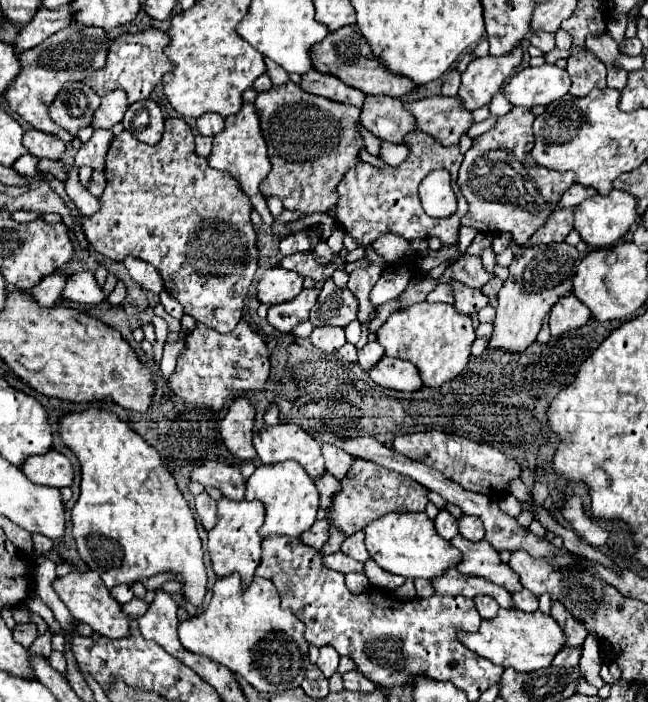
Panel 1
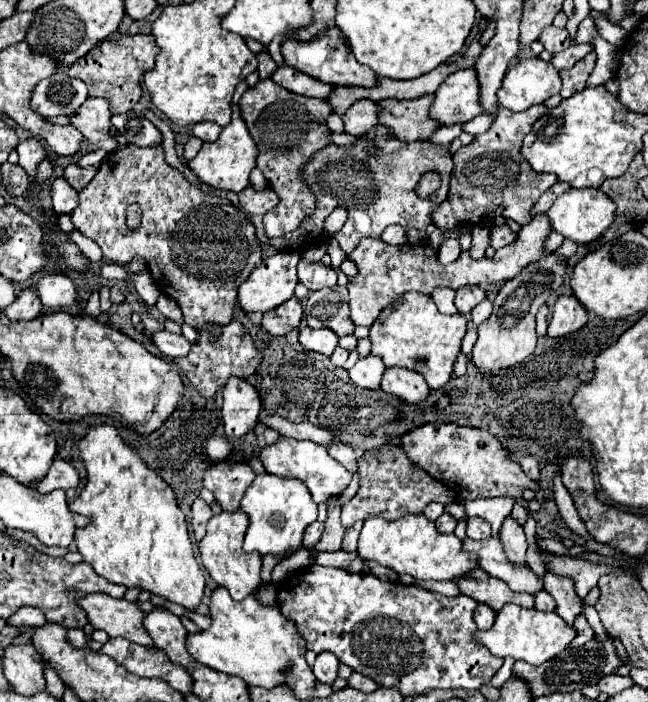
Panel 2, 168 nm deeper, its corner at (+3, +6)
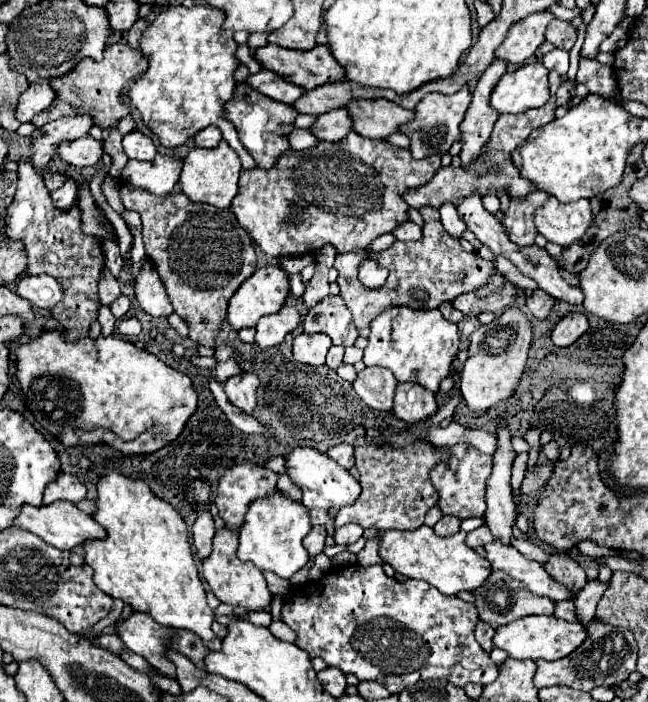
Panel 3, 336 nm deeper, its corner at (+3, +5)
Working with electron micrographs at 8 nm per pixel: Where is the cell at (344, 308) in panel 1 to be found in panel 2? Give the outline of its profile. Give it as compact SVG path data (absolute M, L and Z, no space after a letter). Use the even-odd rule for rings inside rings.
M340 284L310 292L308 302L304 306L306 324L310 328L330 328L338 336L354 332L348 302L350 302L348 290L346 286Z

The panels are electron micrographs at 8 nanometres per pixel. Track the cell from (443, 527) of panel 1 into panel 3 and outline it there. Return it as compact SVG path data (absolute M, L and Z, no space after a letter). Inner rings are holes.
M444 515L444 517L434 525L434 531L436 531L436 535L440 535L440 537L450 537L450 535L458 533L458 529L460 529L460 519L456 519L456 517L452 517L452 515Z

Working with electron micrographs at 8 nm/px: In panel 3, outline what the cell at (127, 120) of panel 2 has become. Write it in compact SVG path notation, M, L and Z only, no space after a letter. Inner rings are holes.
M132 131L124 137L122 141L124 145L124 153L128 155L128 159L138 159L138 161L152 161L152 157L156 157L156 147L152 143L150 137Z

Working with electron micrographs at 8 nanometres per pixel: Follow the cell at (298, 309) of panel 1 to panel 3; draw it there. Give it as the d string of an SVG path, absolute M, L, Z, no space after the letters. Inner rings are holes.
M284 305L278 313L262 317L258 321L258 325L256 325L256 341L254 343L260 349L270 349L270 347L280 345L284 341L284 337L298 327L300 319L302 317L296 311L296 307Z

